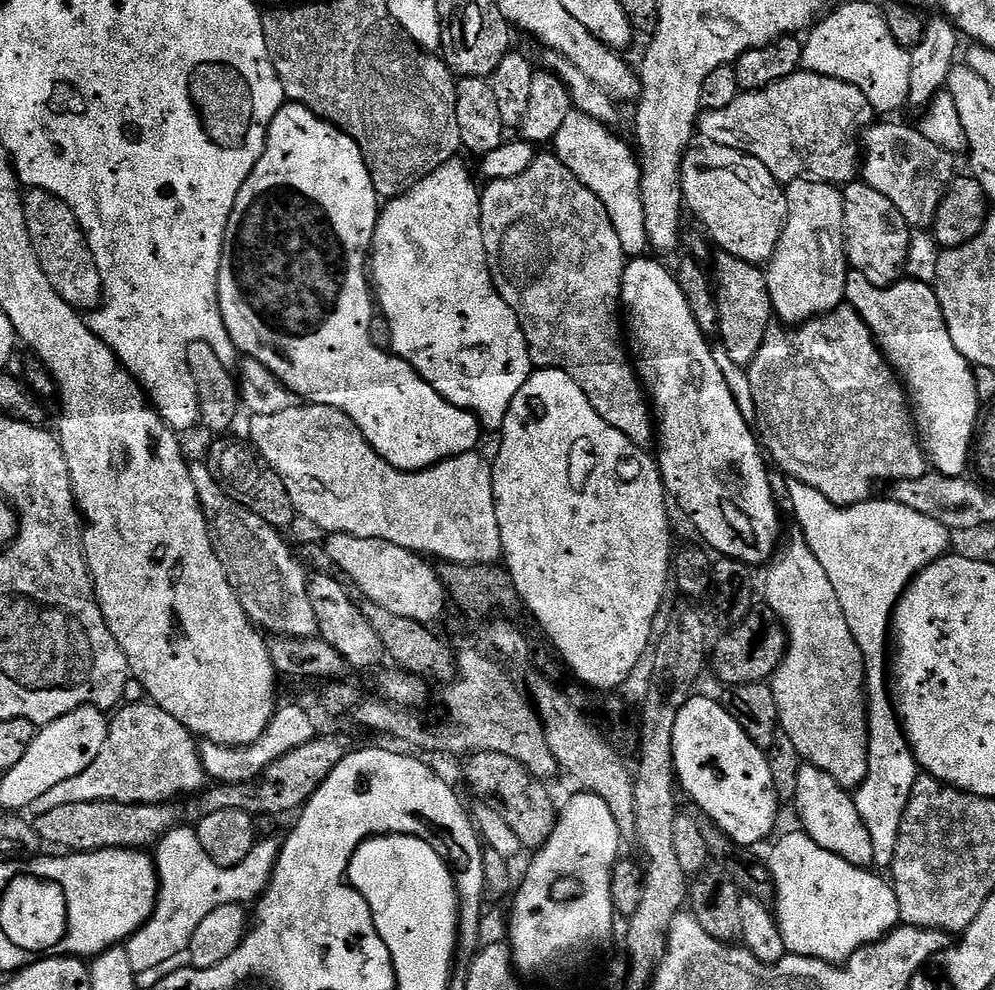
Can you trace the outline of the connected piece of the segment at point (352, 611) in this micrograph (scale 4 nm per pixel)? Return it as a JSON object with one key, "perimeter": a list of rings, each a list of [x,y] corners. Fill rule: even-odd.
{"perimeter":[[[316,574],[308,581],[308,597],[314,606],[319,635],[330,646],[334,646],[334,650],[338,650],[338,654],[342,654],[353,669],[368,668],[378,663],[380,656],[382,660],[385,650],[380,645],[378,634],[374,634],[374,626],[370,626],[370,622],[366,622],[360,613],[357,601],[348,597],[349,589],[335,575],[328,575],[332,574]]]}

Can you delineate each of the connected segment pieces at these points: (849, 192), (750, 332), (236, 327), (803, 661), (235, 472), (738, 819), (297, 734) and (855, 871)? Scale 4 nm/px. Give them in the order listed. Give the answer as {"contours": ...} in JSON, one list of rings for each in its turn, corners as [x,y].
{"contours":[[[[853,182],[843,185],[844,193],[844,248],[848,251],[848,263],[851,271],[860,272],[871,284],[876,284],[880,288],[886,288],[889,284],[895,284],[905,275],[906,254],[910,250],[910,238],[913,229],[908,227],[906,218],[890,202],[886,194],[880,194],[869,184],[863,182]]],[[[717,251],[715,255],[714,291],[720,323],[718,342],[726,346],[726,354],[730,354],[738,366],[747,368],[754,362],[758,350],[762,350],[762,342],[770,334],[771,324],[774,324],[768,278],[763,267],[742,262],[742,258],[734,258],[734,254]]],[[[285,102],[274,114],[274,122],[266,129],[262,158],[254,166],[250,178],[240,188],[238,202],[234,202],[234,210],[230,214],[230,222],[224,229],[224,253],[220,263],[218,278],[218,298],[226,330],[233,339],[234,346],[240,354],[254,358],[266,366],[292,391],[293,397],[310,404],[334,406],[342,410],[362,430],[366,442],[390,466],[403,472],[420,472],[424,468],[433,468],[451,456],[464,456],[468,452],[479,449],[480,417],[464,408],[454,406],[434,390],[398,355],[391,351],[378,349],[370,342],[370,324],[374,315],[374,292],[370,287],[370,276],[366,269],[370,264],[372,239],[376,229],[376,219],[380,216],[381,201],[374,190],[374,182],[370,178],[370,170],[364,161],[362,150],[354,138],[350,138],[342,129],[331,124],[323,116],[314,114],[306,106]]],[[[796,538],[793,544],[786,544],[784,553],[782,548],[767,569],[763,600],[767,607],[776,611],[788,634],[784,661],[770,681],[774,702],[778,702],[780,732],[794,742],[794,750],[798,750],[807,763],[818,766],[818,770],[826,770],[826,774],[843,788],[855,790],[868,773],[868,697],[864,691],[862,650],[858,650],[858,642],[854,642],[854,634],[850,634],[846,614],[842,614],[838,594],[834,594],[834,585],[826,578],[822,562],[814,558],[803,539]]],[[[228,434],[223,438],[213,439],[216,441],[206,457],[210,474],[234,502],[258,514],[258,518],[262,518],[262,522],[266,522],[271,528],[285,530],[298,520],[298,513],[282,478],[251,442],[247,439],[235,440],[234,437],[235,435]]],[[[693,695],[678,710],[678,723],[674,726],[674,762],[676,763],[676,779],[679,787],[688,791],[687,799],[696,804],[710,818],[714,818],[717,826],[734,842],[745,846],[760,844],[776,828],[776,811],[782,807],[774,790],[774,778],[770,778],[770,762],[765,749],[754,746],[750,738],[734,722],[727,707],[708,696]]],[[[288,704],[277,707],[276,714],[270,726],[258,738],[258,742],[247,744],[244,748],[231,748],[225,744],[209,744],[207,742],[199,745],[200,761],[204,772],[216,782],[221,784],[251,784],[263,776],[264,771],[272,765],[275,760],[290,754],[298,746],[306,746],[306,742],[316,739],[318,729],[312,721],[308,712],[303,712],[296,704]]],[[[795,830],[789,836],[784,836],[772,848],[772,860],[770,859],[770,867],[772,877],[776,883],[776,899],[774,901],[774,915],[780,923],[780,933],[782,934],[782,942],[785,949],[793,956],[805,956],[806,958],[818,958],[826,961],[827,964],[835,964],[837,966],[849,960],[852,955],[860,948],[865,948],[867,944],[875,944],[877,940],[883,940],[893,928],[901,923],[900,910],[898,908],[898,898],[896,891],[893,890],[891,883],[887,879],[884,880],[880,876],[875,876],[875,871],[859,868],[850,862],[846,862],[842,858],[838,858],[838,854],[830,854],[830,850],[822,850],[822,846],[818,846],[818,842],[814,842],[802,830]]]]}

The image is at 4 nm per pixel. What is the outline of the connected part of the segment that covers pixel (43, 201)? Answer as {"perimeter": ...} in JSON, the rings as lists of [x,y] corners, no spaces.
{"perimeter":[[[41,188],[25,191],[23,198],[30,242],[34,242],[34,254],[38,254],[38,262],[42,262],[46,278],[50,278],[50,286],[54,286],[54,290],[58,290],[60,297],[72,308],[99,308],[104,298],[102,274],[98,274],[86,234],[70,206]]]}

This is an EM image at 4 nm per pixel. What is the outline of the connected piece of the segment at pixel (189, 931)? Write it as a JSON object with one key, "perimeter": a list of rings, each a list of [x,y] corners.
{"perimeter":[[[184,827],[170,829],[154,848],[156,872],[160,875],[160,898],[156,902],[152,917],[123,945],[126,955],[130,957],[130,967],[137,974],[152,972],[155,968],[170,963],[175,956],[183,957],[190,946],[190,938],[194,938],[194,930],[202,922],[202,918],[206,918],[206,914],[211,914],[213,910],[218,910],[218,906],[227,904],[248,906],[259,900],[260,895],[268,889],[268,883],[274,874],[274,866],[280,857],[282,844],[279,839],[260,838],[250,850],[250,854],[246,854],[242,863],[233,868],[223,868],[218,866],[218,862],[214,862],[214,858],[210,858],[210,854],[206,854],[206,850],[202,850],[202,842],[198,842],[195,827]]]}

